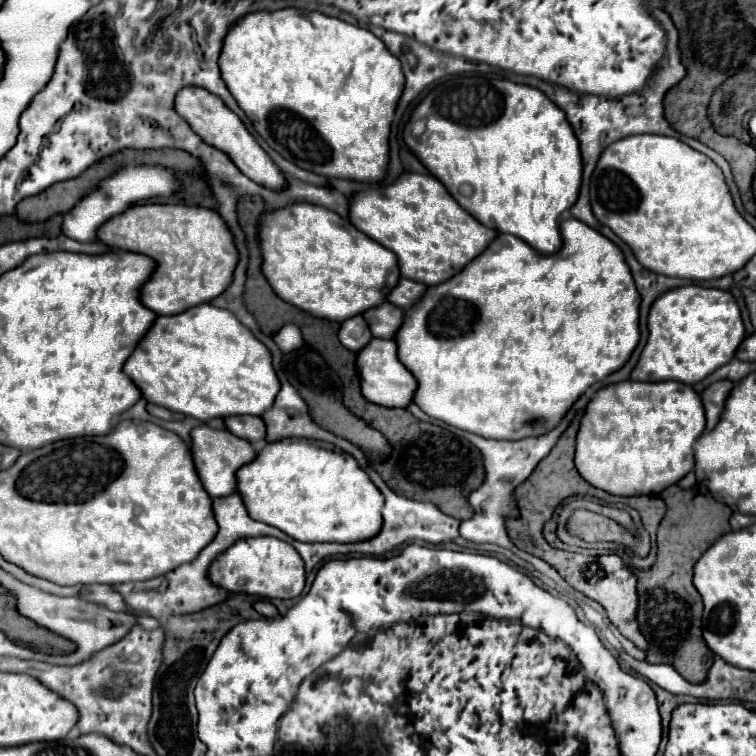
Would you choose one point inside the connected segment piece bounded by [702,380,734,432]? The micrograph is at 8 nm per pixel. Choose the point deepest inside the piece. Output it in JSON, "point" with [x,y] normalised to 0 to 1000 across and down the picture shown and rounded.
{"point":[944,524]}

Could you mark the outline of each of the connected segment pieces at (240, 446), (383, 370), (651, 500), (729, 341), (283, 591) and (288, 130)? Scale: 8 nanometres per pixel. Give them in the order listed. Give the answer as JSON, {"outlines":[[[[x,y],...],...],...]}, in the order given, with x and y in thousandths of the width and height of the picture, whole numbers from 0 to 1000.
{"outlines":[[[[272,561],[257,566],[251,571],[251,577],[254,577],[254,590],[251,590],[254,608],[259,614],[259,624],[262,624],[265,638],[270,640],[270,648],[280,659],[302,656],[302,651],[312,651],[312,622],[339,603],[336,590],[331,585],[310,577],[302,569],[283,569]]],[[[492,447],[471,468],[471,489],[479,508],[479,521],[489,532],[511,537],[511,540],[537,540],[545,532],[545,524],[550,516],[550,500],[545,500],[545,495],[534,487],[534,481],[529,481],[521,450]]],[[[839,656],[833,659],[833,669],[847,677],[854,698],[870,698],[870,690],[881,677],[881,669],[870,656]]],[[[921,376],[899,378],[870,392],[857,415],[857,452],[847,468],[836,503],[873,505],[897,503],[918,508],[934,500],[947,487],[971,474],[971,466],[984,450],[984,429],[971,392],[950,381],[929,381]]],[[[336,709],[336,712],[317,712],[302,728],[296,728],[280,749],[275,751],[275,767],[280,772],[315,786],[336,786],[347,791],[392,791],[402,780],[405,757],[402,743],[397,741],[394,730],[376,714],[360,709]]],[[[344,13],[310,29],[294,56],[288,87],[294,106],[315,140],[333,159],[336,172],[378,212],[423,233],[468,235],[487,243],[508,235],[516,161],[534,116],[534,98],[529,79],[524,79],[489,40],[418,13]]]]}

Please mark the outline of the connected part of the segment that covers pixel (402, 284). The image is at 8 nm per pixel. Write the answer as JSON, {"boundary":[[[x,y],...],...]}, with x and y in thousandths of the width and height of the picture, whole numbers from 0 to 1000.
{"boundary":[[[529,368],[526,376],[513,386],[513,399],[529,407],[542,407],[561,389],[561,384],[563,384],[561,376],[553,376],[550,370]]]}

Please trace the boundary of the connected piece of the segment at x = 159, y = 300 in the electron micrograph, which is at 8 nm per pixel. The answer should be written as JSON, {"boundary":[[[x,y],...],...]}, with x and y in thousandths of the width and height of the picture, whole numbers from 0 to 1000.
{"boundary":[[[183,270],[177,275],[164,278],[159,286],[148,286],[148,291],[140,291],[140,296],[130,302],[130,317],[146,328],[193,336],[206,347],[201,365],[185,381],[185,399],[206,415],[235,415],[259,402],[278,399],[280,394],[294,389],[296,381],[307,373],[307,360],[315,347],[310,315],[296,291],[291,291],[291,286],[286,286],[283,278],[265,272]]]}

